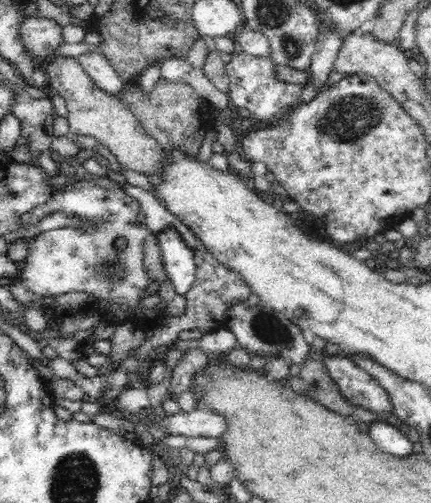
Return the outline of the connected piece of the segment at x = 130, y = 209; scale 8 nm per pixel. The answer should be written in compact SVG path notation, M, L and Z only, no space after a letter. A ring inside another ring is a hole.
M80 180L80 183L74 183L72 187L64 187L64 191L52 195L52 199L48 199L45 204L24 213L18 222L22 231L30 231L32 224L35 225L44 216L56 211L82 220L90 220L92 227L88 227L86 231L79 227L39 231L28 241L28 256L22 264L22 271L17 279L36 295L41 296L84 291L89 295L90 305L101 300L113 303L109 309L99 311L101 316L109 311L113 311L113 315L117 316L115 321L112 315L109 315L108 323L134 321L136 324L135 317L138 316L129 316L129 313L142 303L144 298L140 297L150 283L143 265L144 239L150 231L145 223L138 221L138 214L141 212L140 203L123 190L106 189L96 184L94 180ZM118 237L125 237L127 241L127 248L122 252L114 247L114 240ZM111 266L124 268L120 281L116 283L102 277Z

